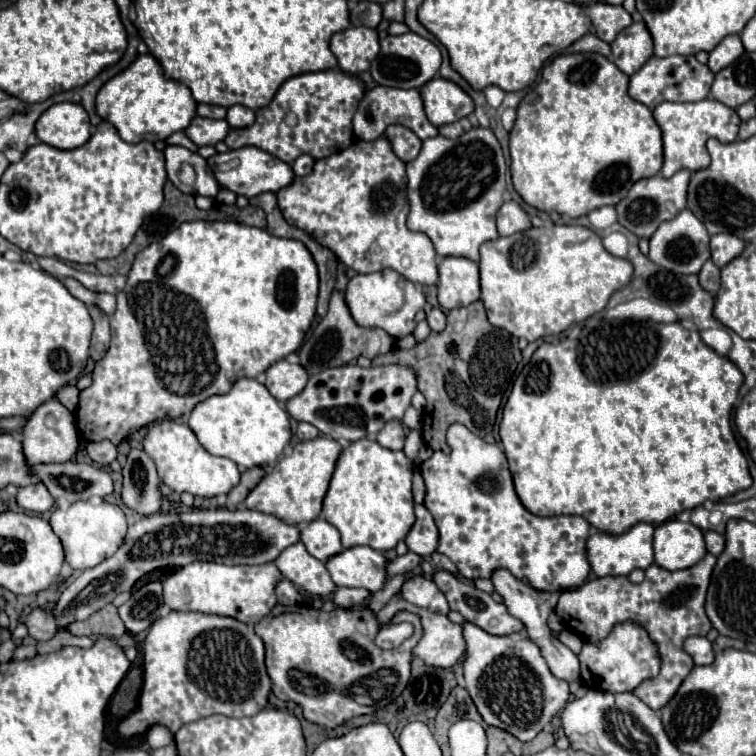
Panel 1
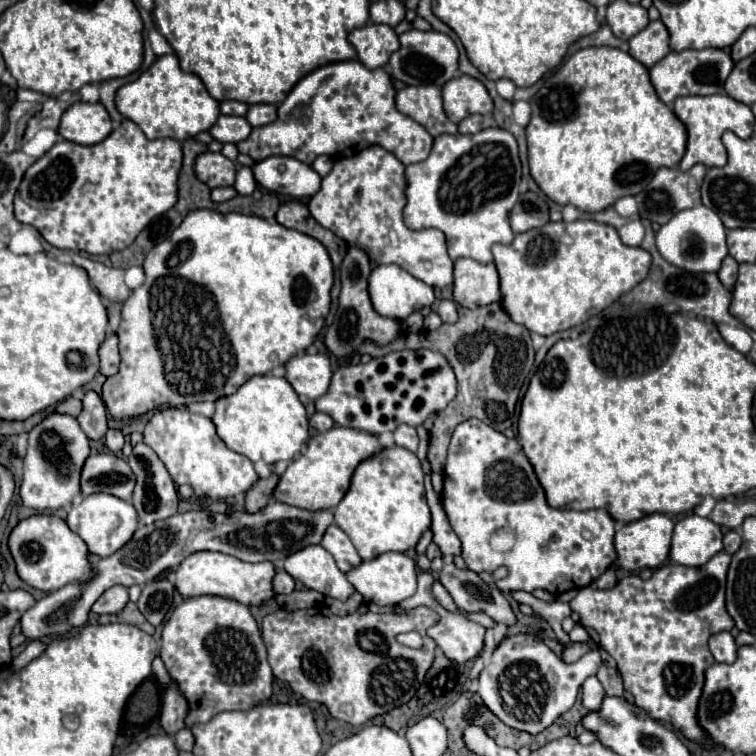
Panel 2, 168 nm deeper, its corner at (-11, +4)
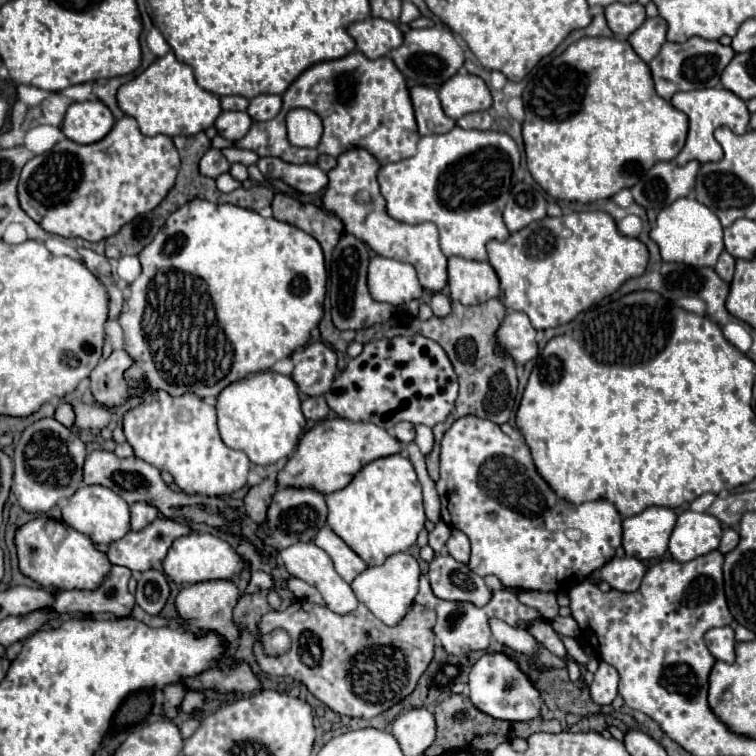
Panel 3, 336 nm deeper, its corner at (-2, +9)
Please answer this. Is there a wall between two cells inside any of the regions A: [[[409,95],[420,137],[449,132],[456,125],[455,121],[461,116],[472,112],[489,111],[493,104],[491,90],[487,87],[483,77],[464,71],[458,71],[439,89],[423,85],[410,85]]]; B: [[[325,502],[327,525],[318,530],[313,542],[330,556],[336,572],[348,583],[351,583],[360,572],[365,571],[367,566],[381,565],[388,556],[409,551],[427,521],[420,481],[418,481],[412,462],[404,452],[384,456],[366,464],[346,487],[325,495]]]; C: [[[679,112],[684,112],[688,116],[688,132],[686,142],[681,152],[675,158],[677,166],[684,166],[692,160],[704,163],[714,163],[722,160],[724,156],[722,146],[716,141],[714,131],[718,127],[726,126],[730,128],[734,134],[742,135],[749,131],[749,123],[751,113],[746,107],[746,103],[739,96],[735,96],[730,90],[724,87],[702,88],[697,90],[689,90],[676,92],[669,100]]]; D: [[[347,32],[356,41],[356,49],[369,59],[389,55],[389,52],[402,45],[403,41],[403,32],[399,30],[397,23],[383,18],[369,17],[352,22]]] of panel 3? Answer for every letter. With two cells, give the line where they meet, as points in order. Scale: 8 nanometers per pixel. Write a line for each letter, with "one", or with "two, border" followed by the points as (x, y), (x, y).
A: two, border (437, 89), (436, 92), (441, 109), (454, 121)
B: two, border (327, 524), (347, 545), (367, 565)
C: one
D: one

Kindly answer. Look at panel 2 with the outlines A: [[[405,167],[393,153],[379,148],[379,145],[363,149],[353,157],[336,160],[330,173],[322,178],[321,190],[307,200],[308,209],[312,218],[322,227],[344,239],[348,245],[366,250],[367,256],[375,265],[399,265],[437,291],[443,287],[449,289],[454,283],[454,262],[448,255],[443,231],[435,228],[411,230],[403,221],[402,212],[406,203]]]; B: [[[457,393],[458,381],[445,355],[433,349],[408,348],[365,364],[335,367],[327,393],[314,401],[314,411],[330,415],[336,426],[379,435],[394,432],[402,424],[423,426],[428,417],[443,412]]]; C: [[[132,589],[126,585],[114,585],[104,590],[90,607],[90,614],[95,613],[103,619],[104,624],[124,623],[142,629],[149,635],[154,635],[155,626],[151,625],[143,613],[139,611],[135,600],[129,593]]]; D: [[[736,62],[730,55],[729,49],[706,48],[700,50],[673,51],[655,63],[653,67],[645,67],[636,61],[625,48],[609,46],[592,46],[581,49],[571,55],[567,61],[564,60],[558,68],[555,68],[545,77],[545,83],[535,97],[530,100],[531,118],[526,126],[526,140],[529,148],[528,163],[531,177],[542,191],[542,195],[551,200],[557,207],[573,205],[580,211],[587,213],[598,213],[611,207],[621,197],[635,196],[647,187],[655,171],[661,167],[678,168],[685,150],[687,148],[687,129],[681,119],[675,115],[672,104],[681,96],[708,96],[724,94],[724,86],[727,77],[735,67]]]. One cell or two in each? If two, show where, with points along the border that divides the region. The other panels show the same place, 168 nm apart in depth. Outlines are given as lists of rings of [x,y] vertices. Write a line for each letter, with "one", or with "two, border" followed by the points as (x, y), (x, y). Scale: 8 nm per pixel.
A: one
B: one
C: two, border (131, 598), (119, 612), (106, 613), (102, 618)
D: two, border (649, 68), (650, 83), (656, 94), (671, 107)

